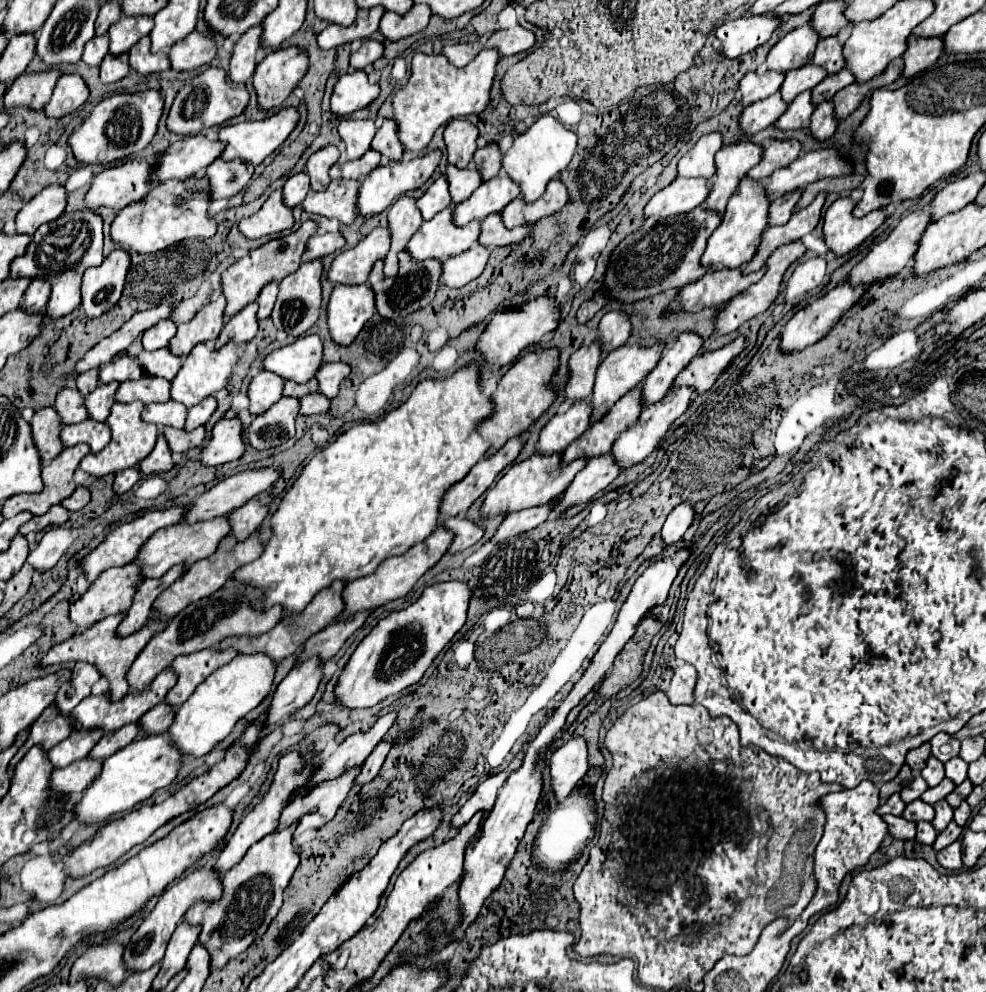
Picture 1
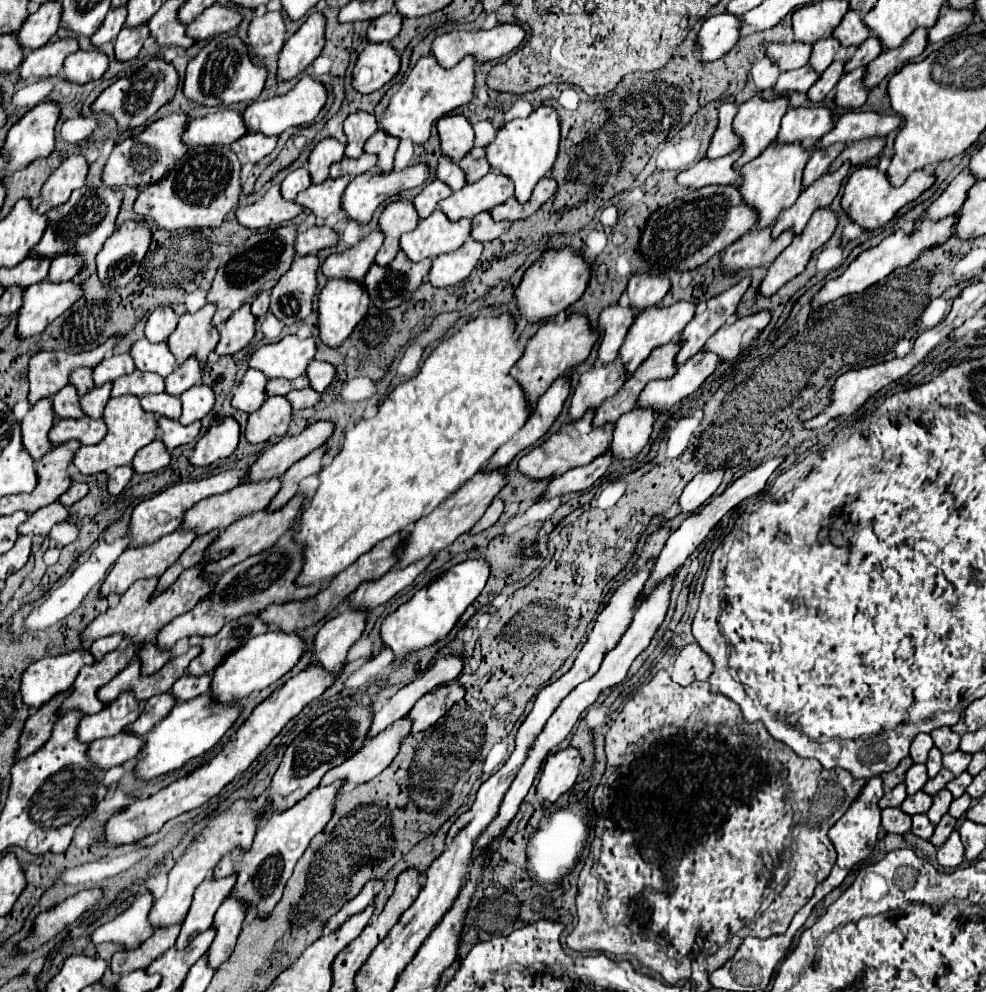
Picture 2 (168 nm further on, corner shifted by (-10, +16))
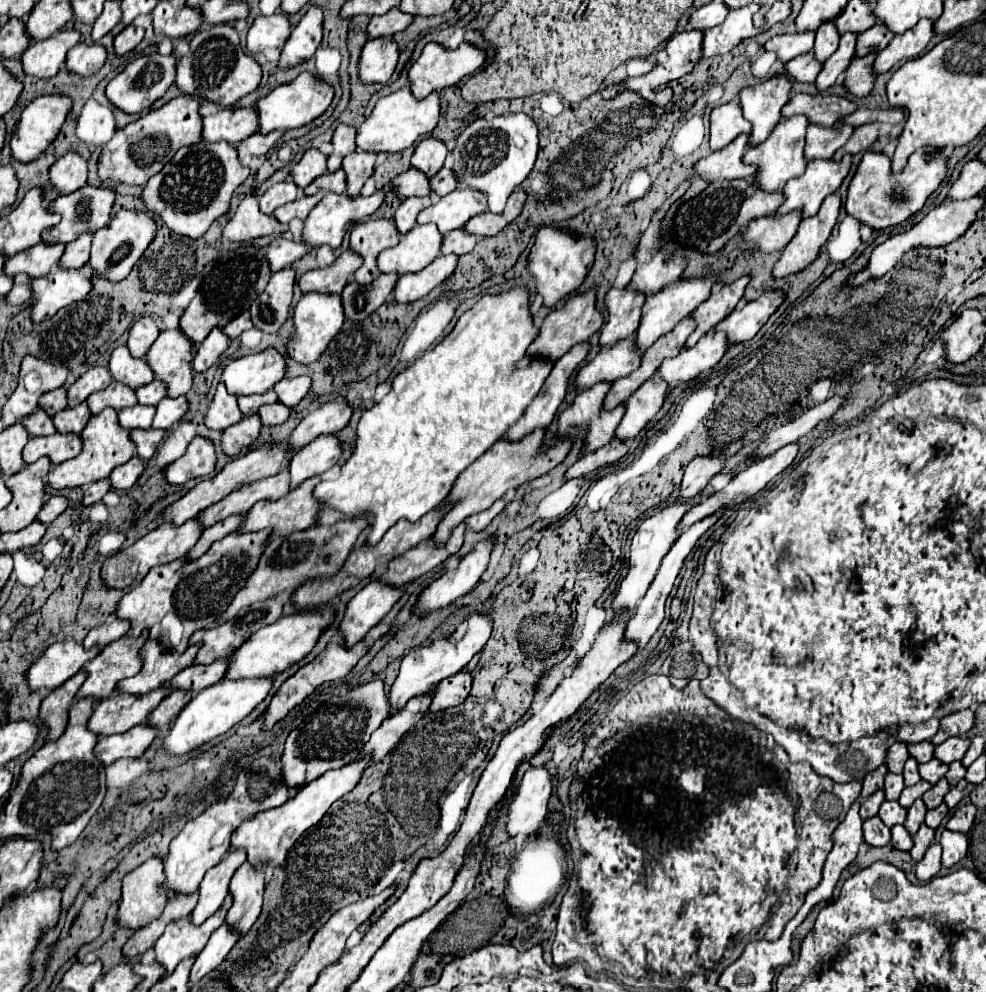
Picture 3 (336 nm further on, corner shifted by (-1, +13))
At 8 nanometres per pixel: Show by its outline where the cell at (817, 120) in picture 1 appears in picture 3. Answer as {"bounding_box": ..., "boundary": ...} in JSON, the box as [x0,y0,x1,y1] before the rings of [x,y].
{"bounding_box":[843,53,875,97],"boundary":[[[875,53],[867,57],[857,57],[851,61],[851,65],[845,71],[845,81],[843,87],[849,95],[853,97],[867,97],[869,91],[873,89],[875,77],[871,75],[871,63],[875,59]]]}

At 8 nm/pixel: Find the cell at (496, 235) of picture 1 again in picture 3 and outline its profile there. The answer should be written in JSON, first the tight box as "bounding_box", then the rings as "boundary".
{"bounding_box":[443,229,479,255],"boundary":[[[455,229],[445,235],[443,239],[443,255],[455,253],[455,255],[465,255],[473,251],[473,247],[479,243],[479,235],[471,235],[465,229]]]}

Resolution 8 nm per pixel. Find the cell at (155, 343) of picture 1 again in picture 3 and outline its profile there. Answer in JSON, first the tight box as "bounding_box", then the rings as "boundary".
{"bounding_box":[127,315,159,357],"boundary":[[[143,315],[141,319],[137,319],[129,329],[129,341],[127,341],[131,355],[145,357],[157,335],[159,335],[159,327],[151,315]]]}

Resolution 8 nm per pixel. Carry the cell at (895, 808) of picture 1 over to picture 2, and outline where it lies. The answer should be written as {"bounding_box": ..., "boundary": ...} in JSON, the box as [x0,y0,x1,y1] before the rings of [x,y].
{"bounding_box":[880,784,906,808],"boundary":[[[898,784],[896,788],[888,790],[888,792],[880,798],[880,808],[888,808],[888,806],[898,808],[904,798],[906,798],[906,786],[904,786],[904,784]]]}

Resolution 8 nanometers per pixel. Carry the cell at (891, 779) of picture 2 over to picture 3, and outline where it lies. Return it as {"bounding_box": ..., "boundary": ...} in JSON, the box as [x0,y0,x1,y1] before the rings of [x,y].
{"bounding_box":[861,765,887,799],"boundary":[[[881,765],[877,767],[875,771],[871,771],[865,779],[863,779],[863,791],[861,791],[861,797],[867,799],[867,795],[873,795],[875,791],[879,791],[883,787],[883,781],[885,781],[885,775],[887,775],[887,767]]]}

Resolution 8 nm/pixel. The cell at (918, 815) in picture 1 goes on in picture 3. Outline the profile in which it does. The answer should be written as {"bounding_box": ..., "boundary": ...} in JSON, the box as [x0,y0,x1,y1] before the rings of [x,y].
{"bounding_box":[879,801,907,827],"boundary":[[[885,801],[879,809],[879,817],[883,819],[883,823],[887,827],[893,827],[893,825],[899,825],[899,823],[905,823],[907,819],[907,809],[901,807],[897,801]]]}

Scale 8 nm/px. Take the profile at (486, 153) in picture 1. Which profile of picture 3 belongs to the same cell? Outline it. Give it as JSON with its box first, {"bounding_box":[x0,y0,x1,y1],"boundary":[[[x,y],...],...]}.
{"bounding_box":[431,167,459,197],"boundary":[[[443,167],[435,177],[431,177],[431,185],[435,187],[435,193],[443,197],[443,195],[455,191],[457,185],[459,185],[459,181],[457,181],[457,177],[455,177],[455,173],[453,173],[451,167]]]}

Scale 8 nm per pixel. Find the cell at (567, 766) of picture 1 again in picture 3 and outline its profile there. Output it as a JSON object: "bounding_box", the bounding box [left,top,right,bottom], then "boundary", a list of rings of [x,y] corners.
{"bounding_box":[507,767,553,835],"boundary":[[[529,767],[517,793],[509,801],[507,831],[515,835],[533,835],[547,815],[547,803],[553,793],[553,781],[547,767]]]}

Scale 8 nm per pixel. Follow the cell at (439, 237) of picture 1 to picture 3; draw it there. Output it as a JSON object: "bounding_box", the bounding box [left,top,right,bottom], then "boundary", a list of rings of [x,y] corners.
{"bounding_box":[377,223,443,273],"boundary":[[[435,223],[415,225],[409,233],[401,235],[401,241],[395,247],[385,249],[379,259],[377,267],[381,273],[415,273],[427,267],[441,255],[443,235],[435,227]]]}

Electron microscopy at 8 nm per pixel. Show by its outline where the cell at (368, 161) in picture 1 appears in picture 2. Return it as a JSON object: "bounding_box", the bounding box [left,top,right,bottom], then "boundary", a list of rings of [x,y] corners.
{"bounding_box":[340,154,376,178],"boundary":[[[364,154],[364,156],[356,158],[356,160],[344,158],[344,160],[342,160],[340,170],[342,170],[342,174],[348,174],[348,176],[352,176],[352,178],[354,178],[354,176],[360,176],[360,174],[364,174],[364,172],[372,170],[374,166],[376,166],[376,156]]]}

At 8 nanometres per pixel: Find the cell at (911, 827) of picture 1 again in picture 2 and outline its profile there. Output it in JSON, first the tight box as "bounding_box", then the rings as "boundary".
{"bounding_box":[880,808,912,834],"boundary":[[[884,808],[880,816],[882,816],[882,828],[890,834],[904,834],[910,830],[912,818],[906,816],[900,808]]]}

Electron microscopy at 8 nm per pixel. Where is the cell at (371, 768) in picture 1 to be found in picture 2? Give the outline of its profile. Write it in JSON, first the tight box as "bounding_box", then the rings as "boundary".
{"bounding_box":[408,682,464,732],"boundary":[[[458,682],[438,686],[432,692],[424,694],[424,698],[420,698],[408,714],[412,720],[412,732],[420,732],[436,724],[436,720],[442,718],[462,698],[464,686],[460,686]]]}

